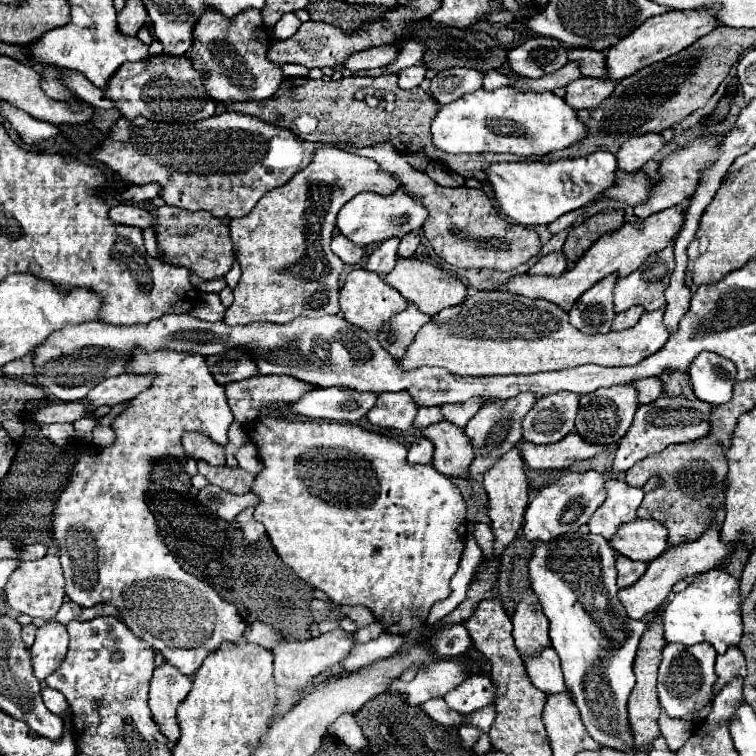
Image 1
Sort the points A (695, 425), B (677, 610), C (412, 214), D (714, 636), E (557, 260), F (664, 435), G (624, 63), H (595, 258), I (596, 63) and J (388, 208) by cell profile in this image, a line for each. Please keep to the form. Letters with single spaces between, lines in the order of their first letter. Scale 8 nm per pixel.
A F
B D
C J
E
G
H
I

